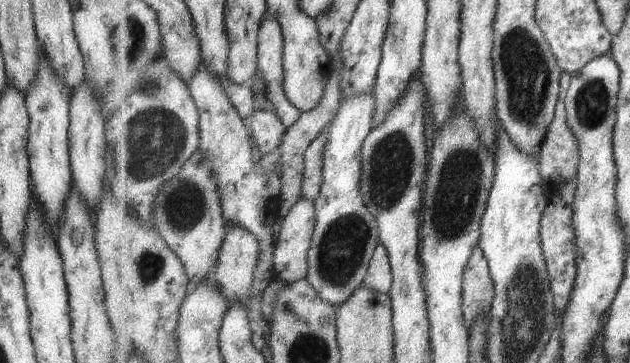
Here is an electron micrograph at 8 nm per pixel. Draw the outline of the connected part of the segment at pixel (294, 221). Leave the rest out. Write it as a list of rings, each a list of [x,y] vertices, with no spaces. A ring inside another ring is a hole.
[[[302,197],[282,220],[275,244],[274,277],[278,277],[288,284],[307,279],[309,252],[311,251],[313,233],[315,232],[316,214],[315,201]]]

